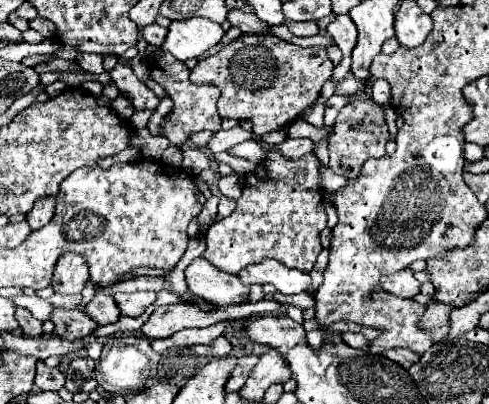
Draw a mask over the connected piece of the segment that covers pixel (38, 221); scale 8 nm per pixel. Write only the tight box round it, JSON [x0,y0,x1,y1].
[26,198,56,230]

